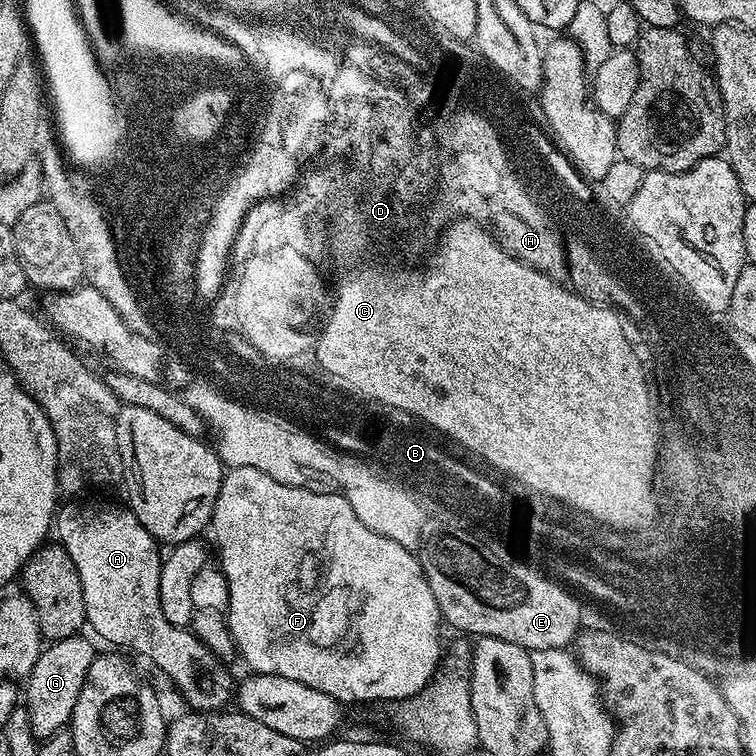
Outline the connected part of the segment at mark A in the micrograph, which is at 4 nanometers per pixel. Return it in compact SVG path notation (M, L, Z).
M64 502L59 505L54 521L54 536L57 536L59 547L66 550L66 554L70 554L70 558L74 562L74 566L78 570L78 578L82 578L82 598L86 602L86 624L89 629L93 628L102 639L105 640L105 645L115 646L120 650L127 650L129 653L137 652L140 656L148 656L148 660L157 668L158 671L164 672L164 676L180 691L182 699L188 703L189 709L197 712L215 712L224 710L229 707L230 701L234 696L234 680L227 672L225 661L220 657L215 656L204 643L196 637L195 632L188 628L179 628L170 622L166 622L166 614L162 614L162 606L160 605L160 595L158 594L158 582L160 581L160 566L162 563L162 548L161 545L148 533L146 526L142 526L142 522L138 522L138 518L132 509L127 506L121 508L79 508L76 502Z

